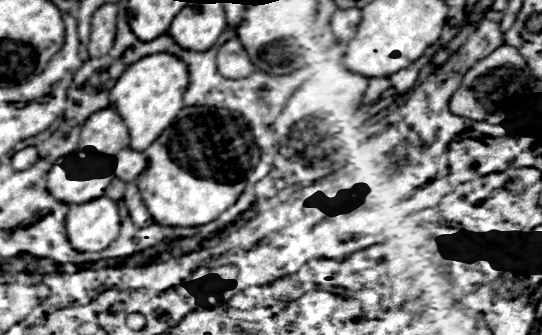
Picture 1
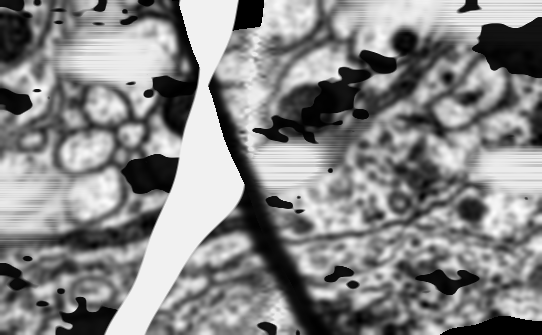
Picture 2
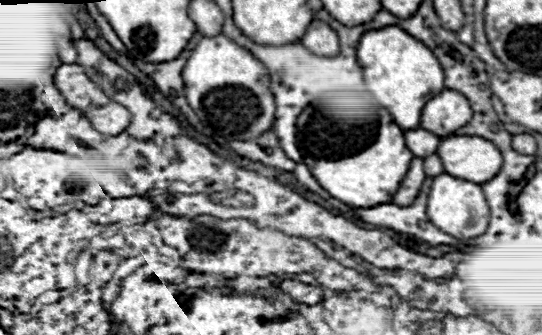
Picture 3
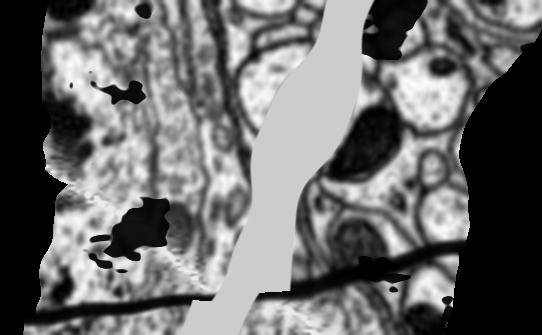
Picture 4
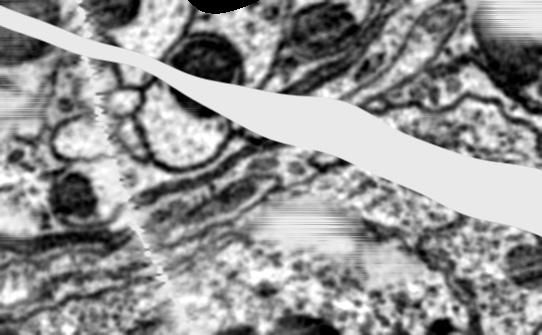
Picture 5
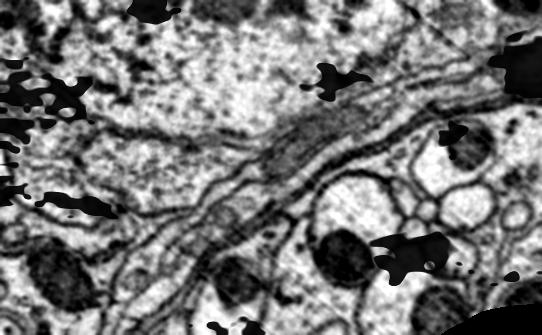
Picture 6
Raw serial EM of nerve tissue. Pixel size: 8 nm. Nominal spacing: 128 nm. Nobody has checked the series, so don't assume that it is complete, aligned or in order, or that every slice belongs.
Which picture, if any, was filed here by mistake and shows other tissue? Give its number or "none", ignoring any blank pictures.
none

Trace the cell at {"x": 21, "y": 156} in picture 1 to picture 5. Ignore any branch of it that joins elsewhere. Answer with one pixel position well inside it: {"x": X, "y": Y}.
{"x": 29, "y": 128}

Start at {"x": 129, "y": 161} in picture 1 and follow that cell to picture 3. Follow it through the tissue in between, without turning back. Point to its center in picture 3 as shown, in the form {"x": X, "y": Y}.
{"x": 420, "y": 144}

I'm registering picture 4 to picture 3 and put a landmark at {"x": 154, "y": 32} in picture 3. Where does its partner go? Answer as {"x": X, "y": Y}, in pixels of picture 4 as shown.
{"x": 418, "y": 309}

